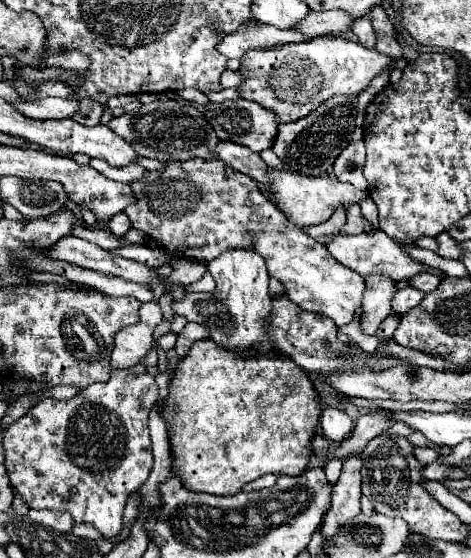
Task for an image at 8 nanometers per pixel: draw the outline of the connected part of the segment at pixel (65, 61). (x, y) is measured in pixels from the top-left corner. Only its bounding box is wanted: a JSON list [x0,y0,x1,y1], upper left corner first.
[42,51,86,73]

